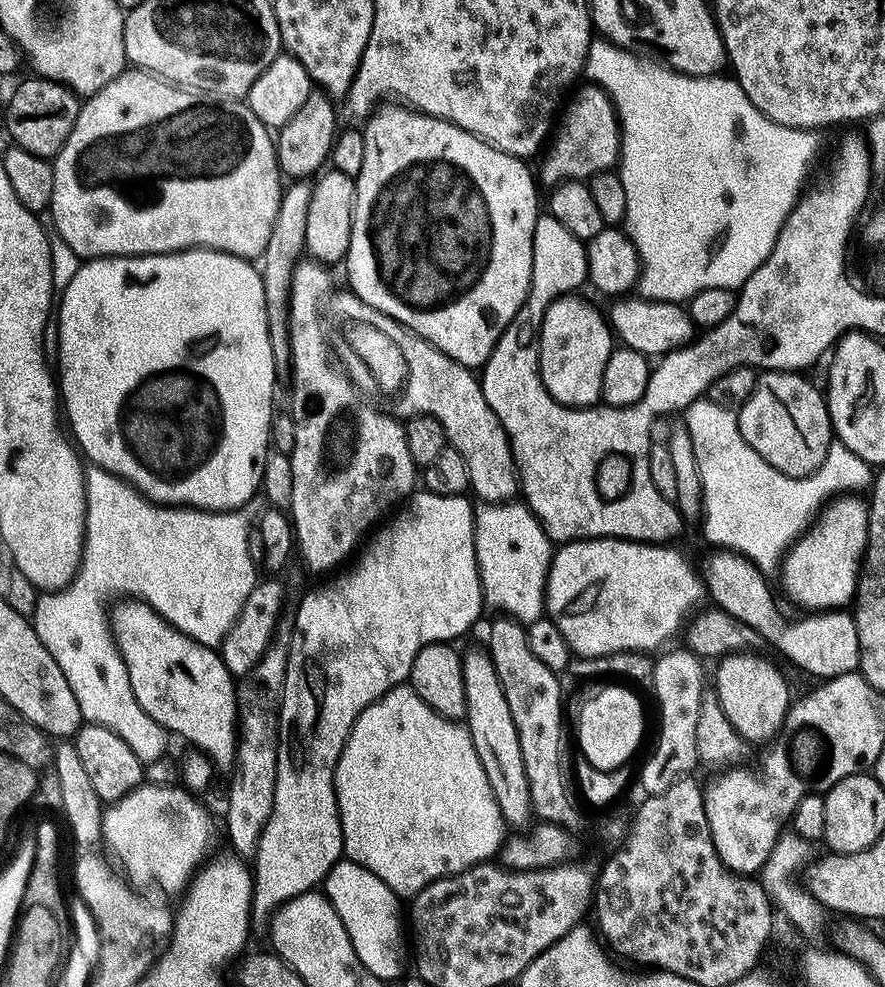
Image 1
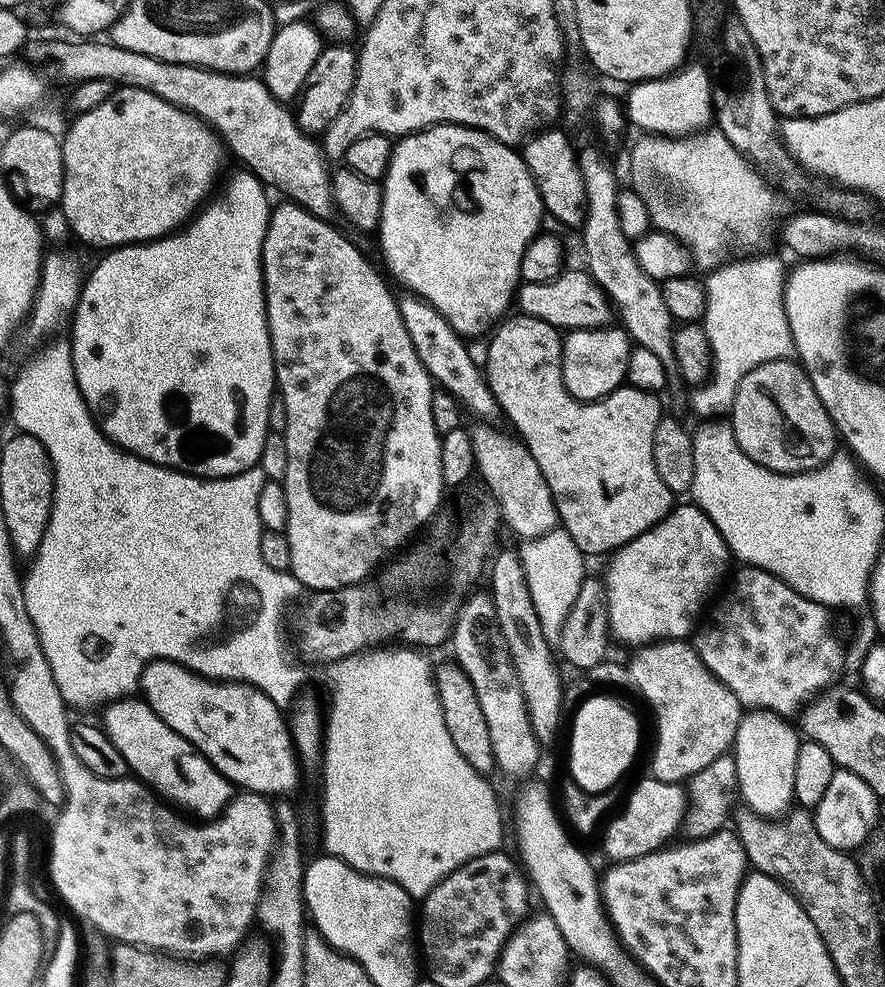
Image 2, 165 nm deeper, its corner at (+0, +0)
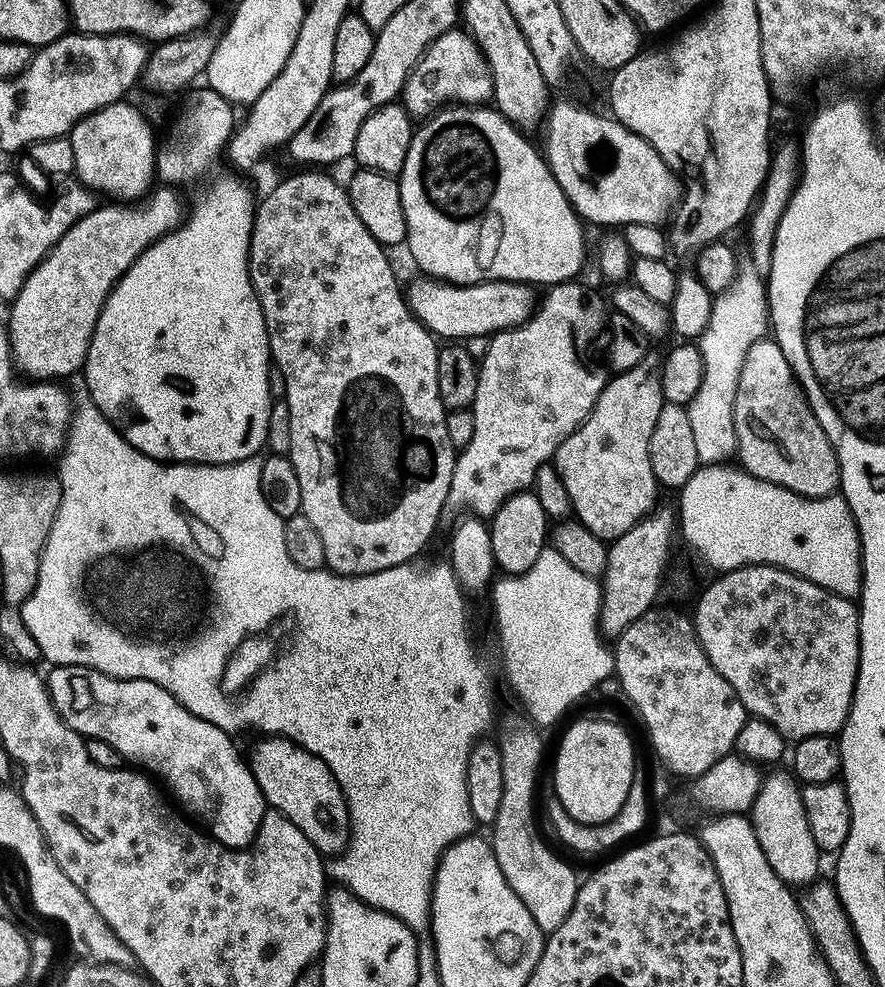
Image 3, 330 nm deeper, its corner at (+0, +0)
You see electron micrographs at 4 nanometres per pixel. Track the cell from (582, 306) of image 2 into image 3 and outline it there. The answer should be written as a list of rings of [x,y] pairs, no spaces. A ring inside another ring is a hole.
[[[423,274],[417,275],[412,285],[407,285],[406,299],[412,315],[444,342],[468,342],[471,336],[491,337],[505,328],[517,328],[532,319],[538,307],[538,292],[531,283],[522,280],[484,280],[480,284],[450,284]]]

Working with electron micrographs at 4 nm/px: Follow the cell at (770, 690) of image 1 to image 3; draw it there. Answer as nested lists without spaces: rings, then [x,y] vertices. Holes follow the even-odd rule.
[[[772,772],[769,776],[767,773],[761,779],[758,798],[754,798],[750,813],[752,829],[758,838],[758,846],[762,846],[762,854],[766,854],[766,862],[770,862],[770,870],[774,870],[784,884],[807,886],[819,877],[816,875],[820,872],[822,850],[818,842],[814,842],[814,834],[810,834],[801,785],[784,772]]]

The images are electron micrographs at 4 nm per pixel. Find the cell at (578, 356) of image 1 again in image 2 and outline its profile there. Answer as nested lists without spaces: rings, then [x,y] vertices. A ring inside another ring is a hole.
[[[623,327],[573,328],[562,339],[562,382],[574,399],[602,400],[627,381],[626,366],[630,366],[634,343]]]

